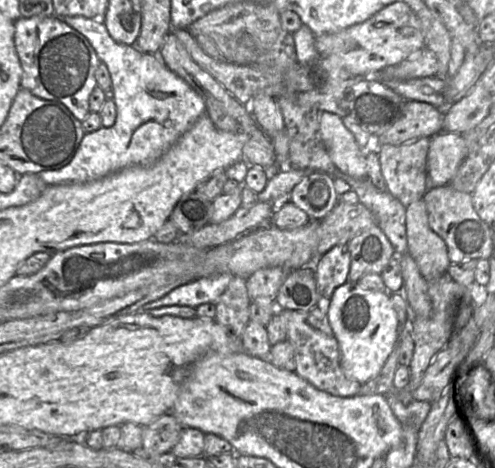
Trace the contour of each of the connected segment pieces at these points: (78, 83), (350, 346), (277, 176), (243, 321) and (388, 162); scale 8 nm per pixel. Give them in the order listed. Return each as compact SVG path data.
M57 16L20 17L14 27L14 43L22 67L21 87L39 98L62 103L75 118L84 121L90 113L89 97L97 86L95 73L101 62L88 39Z
M347 281L335 288L327 301L327 316L340 349L340 364L347 378L361 385L374 378L390 356L394 345L400 338L400 322L390 301L390 293L364 288L357 282Z
M280 168L280 171L276 171L275 174L271 175L265 188L257 194L258 201L280 203L281 201L288 198L293 187L303 178L303 176L309 171L314 170L300 170L293 168Z
M232 276L216 304L215 320L241 338L250 321L251 299L247 292L246 280L242 277Z
M423 137L400 145L386 144L377 148L380 169L385 181L386 190L398 199L405 207L422 199L430 186L426 165L430 137Z

